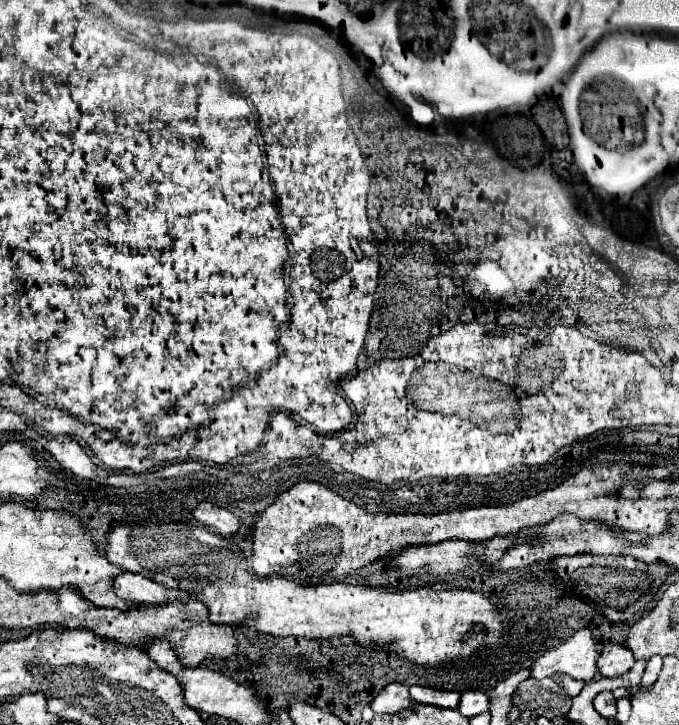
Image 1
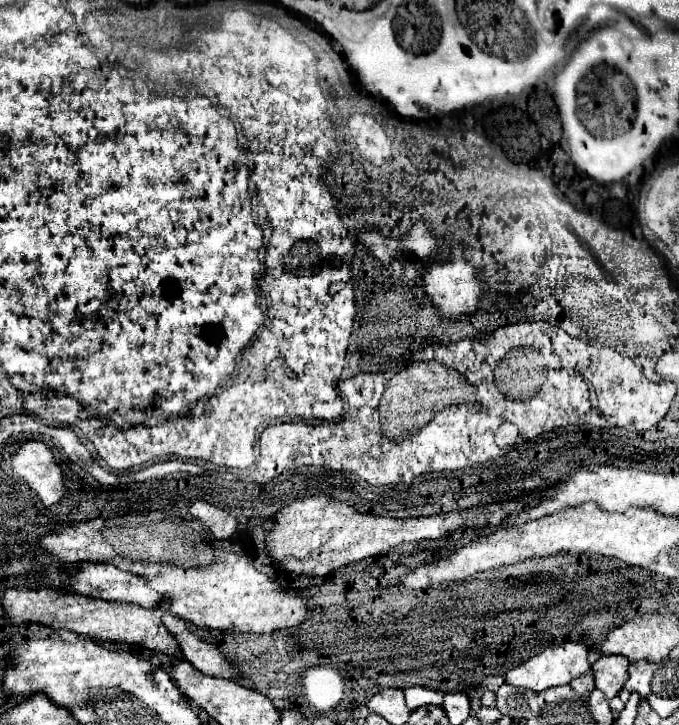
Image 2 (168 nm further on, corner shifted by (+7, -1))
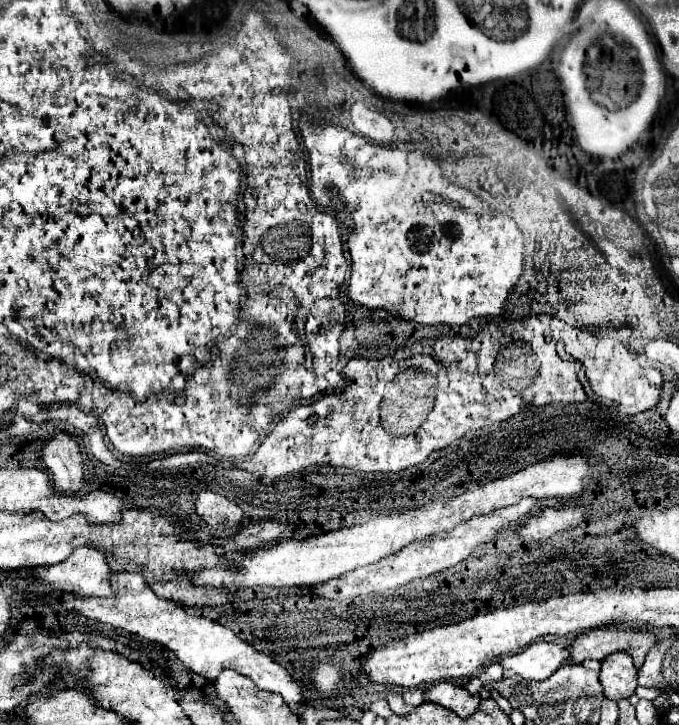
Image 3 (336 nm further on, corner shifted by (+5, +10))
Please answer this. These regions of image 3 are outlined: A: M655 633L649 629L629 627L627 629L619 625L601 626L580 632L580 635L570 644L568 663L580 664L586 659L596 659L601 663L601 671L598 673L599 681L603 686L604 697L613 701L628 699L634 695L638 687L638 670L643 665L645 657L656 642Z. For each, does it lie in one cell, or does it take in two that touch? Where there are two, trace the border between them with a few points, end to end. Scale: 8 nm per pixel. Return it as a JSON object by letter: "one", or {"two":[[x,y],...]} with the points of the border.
{"A":{"two":[[600,661],[611,652],[625,651],[632,659],[637,670]]}}

